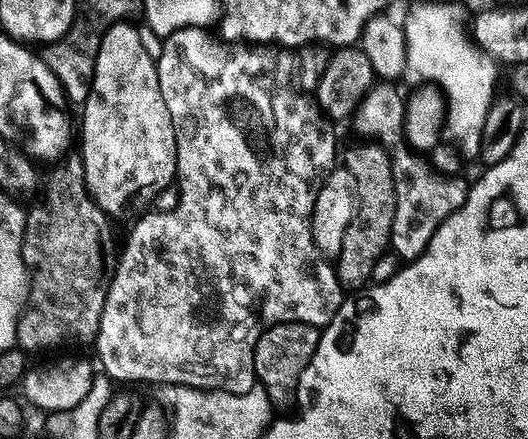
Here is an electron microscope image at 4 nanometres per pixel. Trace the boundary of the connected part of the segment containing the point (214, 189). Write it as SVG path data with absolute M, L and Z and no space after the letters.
M202 26L193 28L182 28L176 30L166 39L161 41L162 53L157 53L156 63L158 65L158 77L160 78L160 94L164 94L164 102L168 106L168 114L172 114L175 121L180 122L181 126L175 127L174 133L178 139L178 174L176 180L176 188L182 191L182 197L178 200L178 205L171 212L152 212L147 211L145 214L139 215L139 220L135 222L134 229L130 232L130 237L126 240L126 249L121 249L120 255L116 260L116 267L110 277L110 289L108 290L108 298L104 302L104 314L100 322L100 330L96 341L96 349L98 348L97 363L102 363L101 371L109 376L111 381L118 380L147 380L150 384L165 384L171 386L173 384L184 384L188 387L197 388L199 390L214 389L216 391L228 391L232 394L246 394L256 385L256 377L254 375L254 347L260 338L260 334L266 328L272 327L274 324L283 324L284 322L300 322L301 324L313 324L315 326L325 326L330 323L330 319L338 312L338 307L342 305L344 299L344 289L338 283L338 274L335 265L331 263L327 257L322 255L322 251L315 247L311 241L305 240L310 232L310 221L307 219L314 209L314 203L310 200L310 195L315 192L314 188L309 188L307 184L302 184L302 176L290 176L290 172L286 172L286 168L290 168L290 164L282 164L282 152L286 152L286 148L274 148L274 156L270 156L270 144L266 144L266 148L262 148L262 116L266 116L266 124L270 124L270 104L266 101L266 96L262 96L262 88L258 88L258 84L254 84L254 63L260 58L258 52L253 52L253 47L243 46L238 42L222 42L226 44L214 44L214 40L209 36L207 29Z

